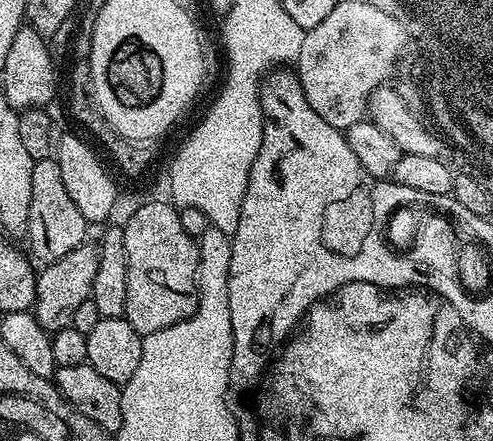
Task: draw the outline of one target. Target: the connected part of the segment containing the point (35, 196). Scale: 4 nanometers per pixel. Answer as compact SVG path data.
M48 156L35 162L30 175L30 211L28 212L27 248L37 262L47 263L62 259L62 255L70 255L74 247L85 244L84 237L90 229L90 222L78 211L74 199L66 191L62 183L62 171L58 171L55 156Z

